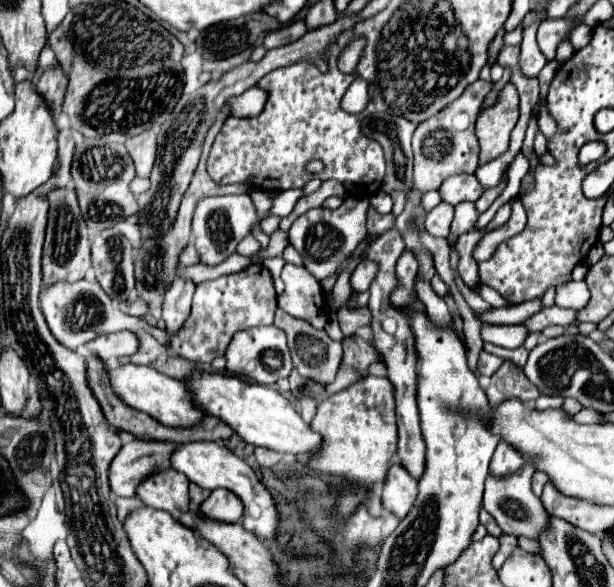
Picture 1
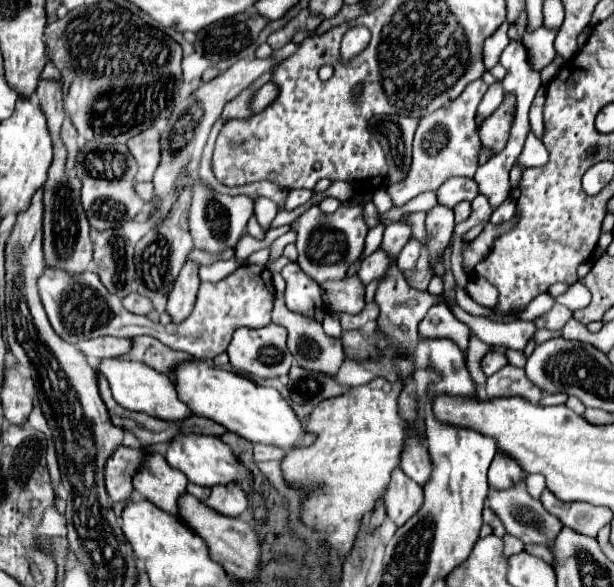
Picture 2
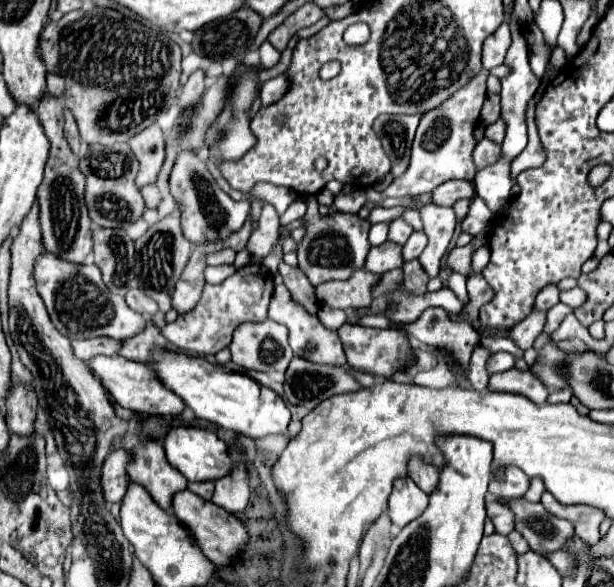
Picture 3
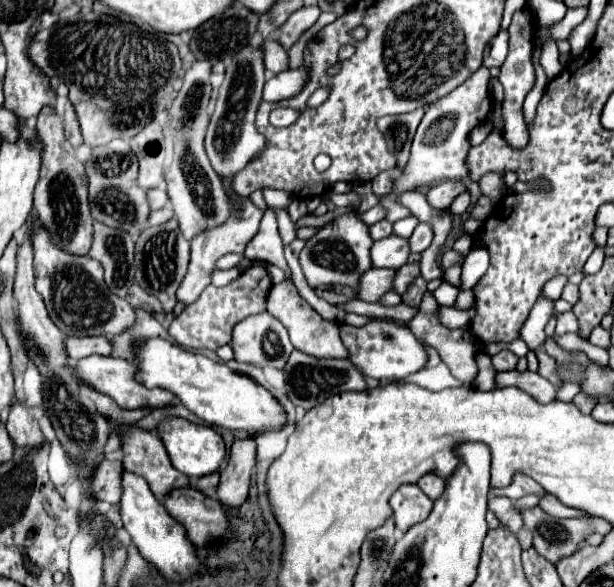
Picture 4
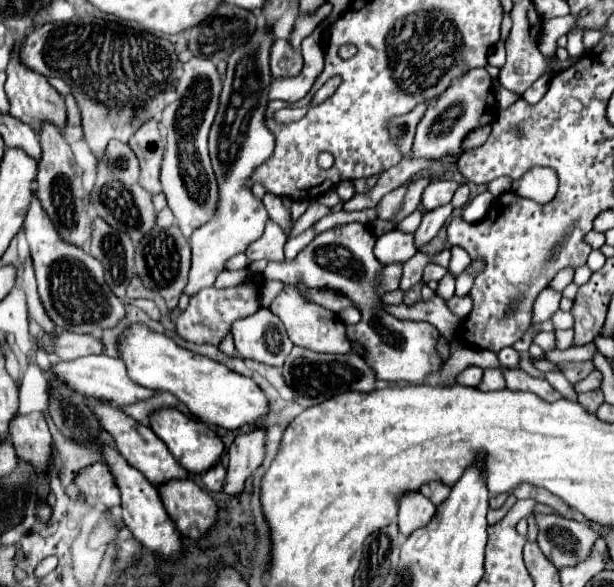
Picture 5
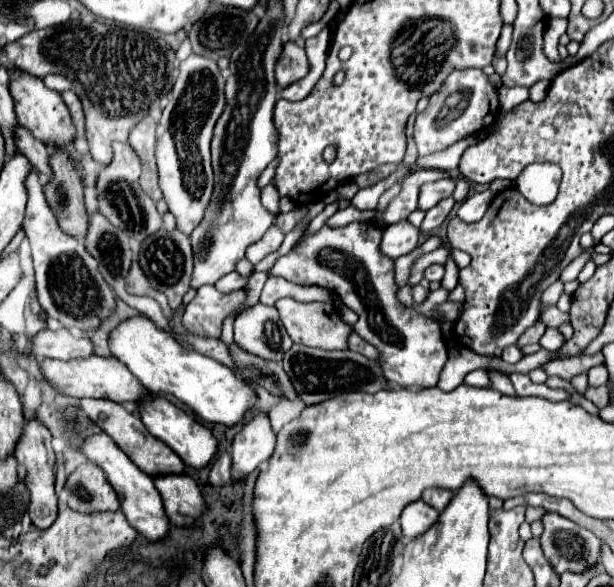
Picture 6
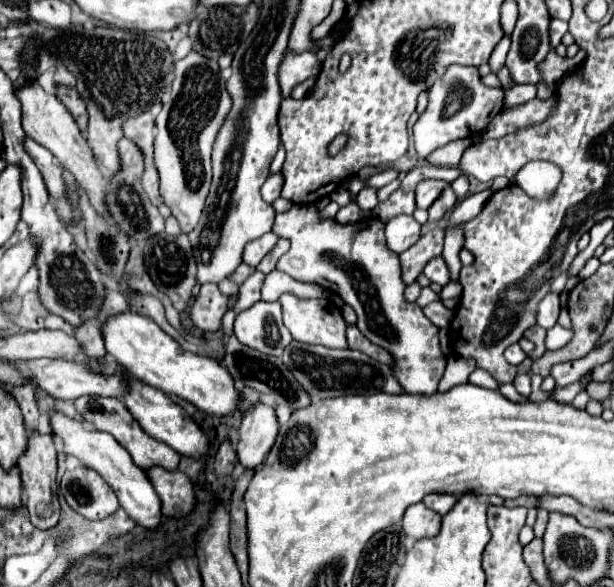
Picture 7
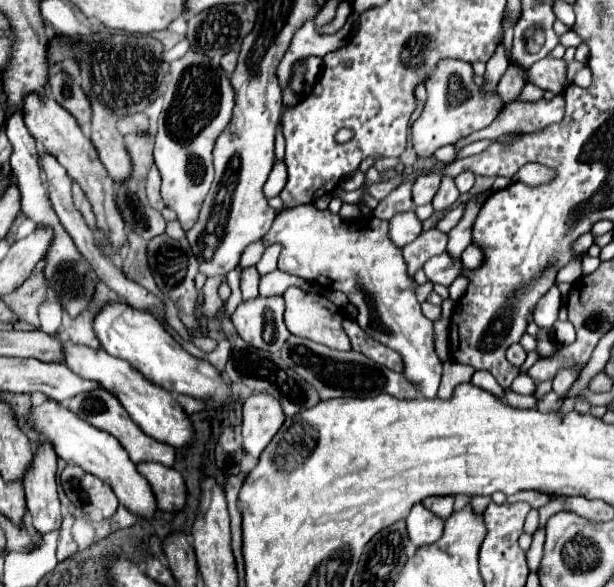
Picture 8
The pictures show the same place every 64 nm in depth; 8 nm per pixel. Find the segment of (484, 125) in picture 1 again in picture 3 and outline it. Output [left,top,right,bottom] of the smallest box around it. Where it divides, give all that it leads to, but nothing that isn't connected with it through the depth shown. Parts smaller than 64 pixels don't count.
[484,118,506,144]

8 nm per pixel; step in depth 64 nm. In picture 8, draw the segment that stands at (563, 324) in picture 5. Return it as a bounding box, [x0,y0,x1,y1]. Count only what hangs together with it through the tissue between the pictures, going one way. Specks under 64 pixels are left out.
[534,288,560,330]

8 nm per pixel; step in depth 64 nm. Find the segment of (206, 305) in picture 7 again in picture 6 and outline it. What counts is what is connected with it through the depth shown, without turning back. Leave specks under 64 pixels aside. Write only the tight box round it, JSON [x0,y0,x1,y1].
[182,286,246,338]

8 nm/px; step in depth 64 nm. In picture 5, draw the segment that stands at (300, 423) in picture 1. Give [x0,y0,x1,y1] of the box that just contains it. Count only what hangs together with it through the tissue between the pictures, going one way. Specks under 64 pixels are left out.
[120,324,270,430]

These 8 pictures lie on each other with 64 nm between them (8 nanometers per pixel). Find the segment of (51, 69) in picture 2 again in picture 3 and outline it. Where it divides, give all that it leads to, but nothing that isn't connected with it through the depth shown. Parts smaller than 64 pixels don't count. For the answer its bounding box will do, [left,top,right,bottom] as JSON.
[46,72,65,98]

